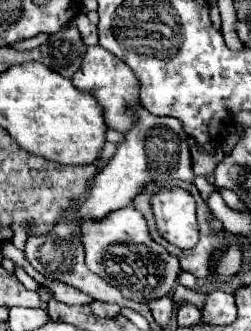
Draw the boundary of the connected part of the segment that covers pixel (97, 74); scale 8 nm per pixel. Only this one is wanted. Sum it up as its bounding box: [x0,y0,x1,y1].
[71,46,139,132]

